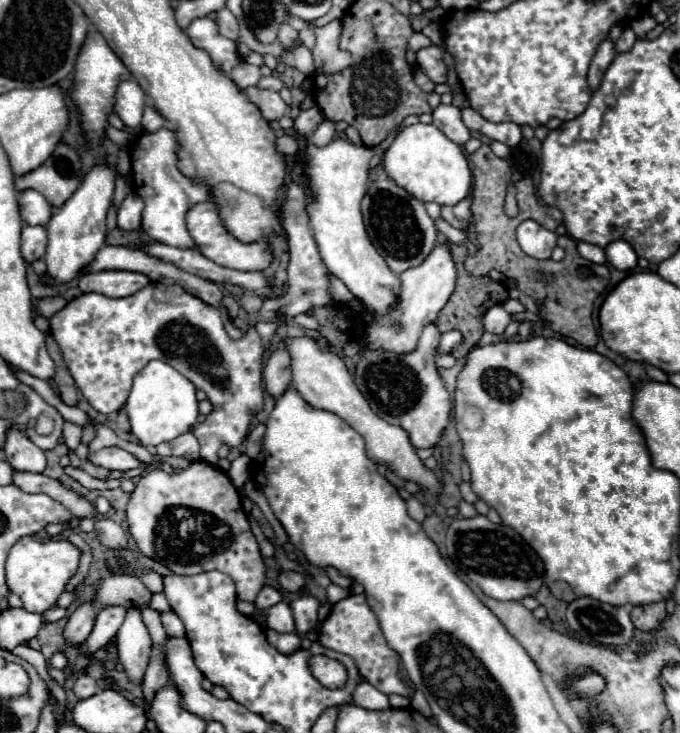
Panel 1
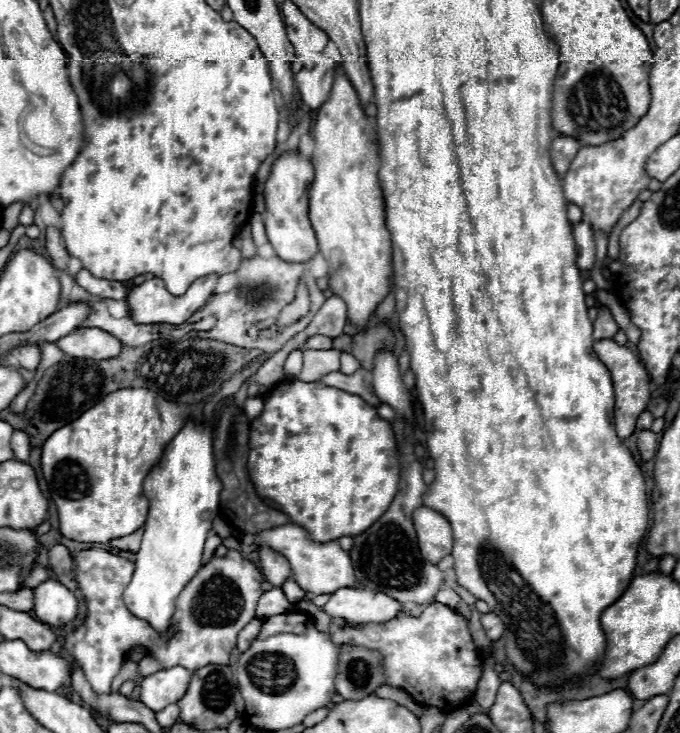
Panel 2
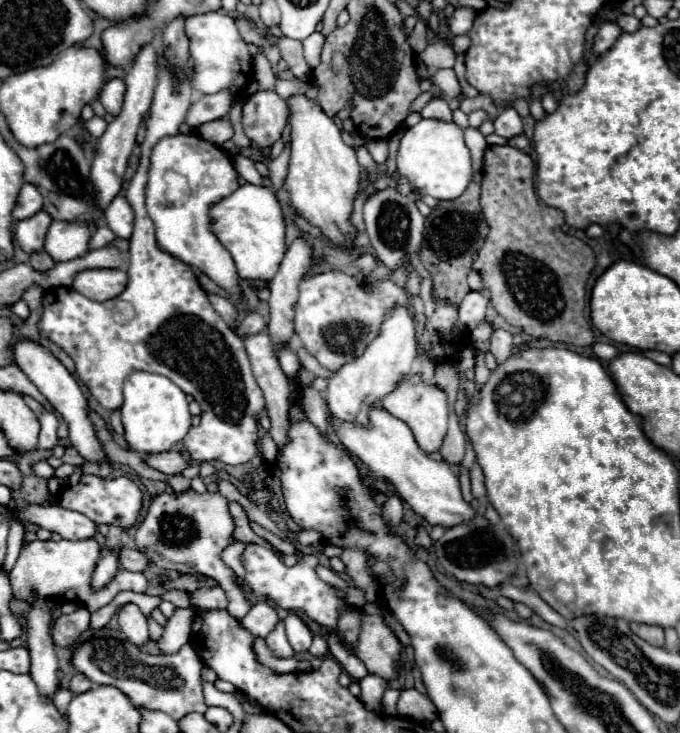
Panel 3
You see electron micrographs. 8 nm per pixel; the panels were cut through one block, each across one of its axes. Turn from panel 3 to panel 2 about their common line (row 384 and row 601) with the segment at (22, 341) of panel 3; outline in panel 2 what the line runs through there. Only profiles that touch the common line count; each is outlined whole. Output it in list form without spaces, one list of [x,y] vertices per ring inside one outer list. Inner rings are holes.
[[[46,580],[34,588],[34,614],[48,626],[66,628],[78,618],[78,598],[60,582]]]

